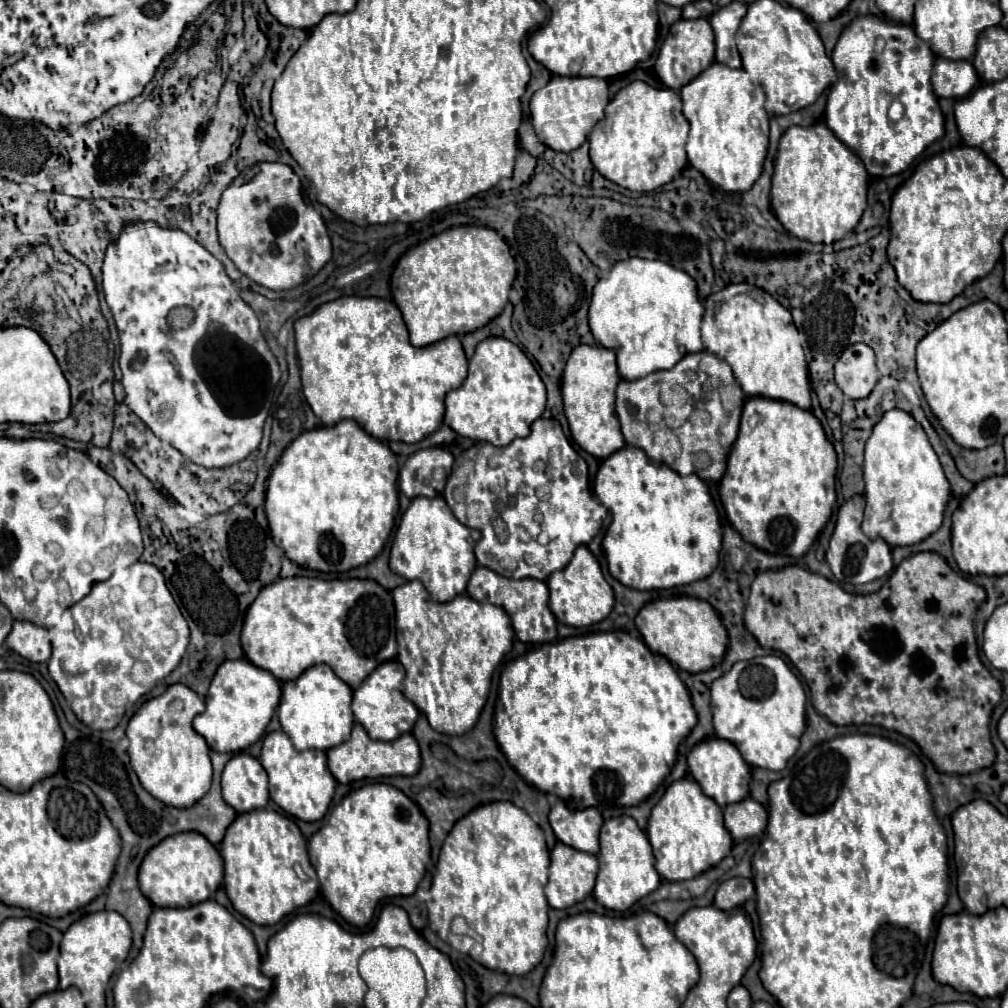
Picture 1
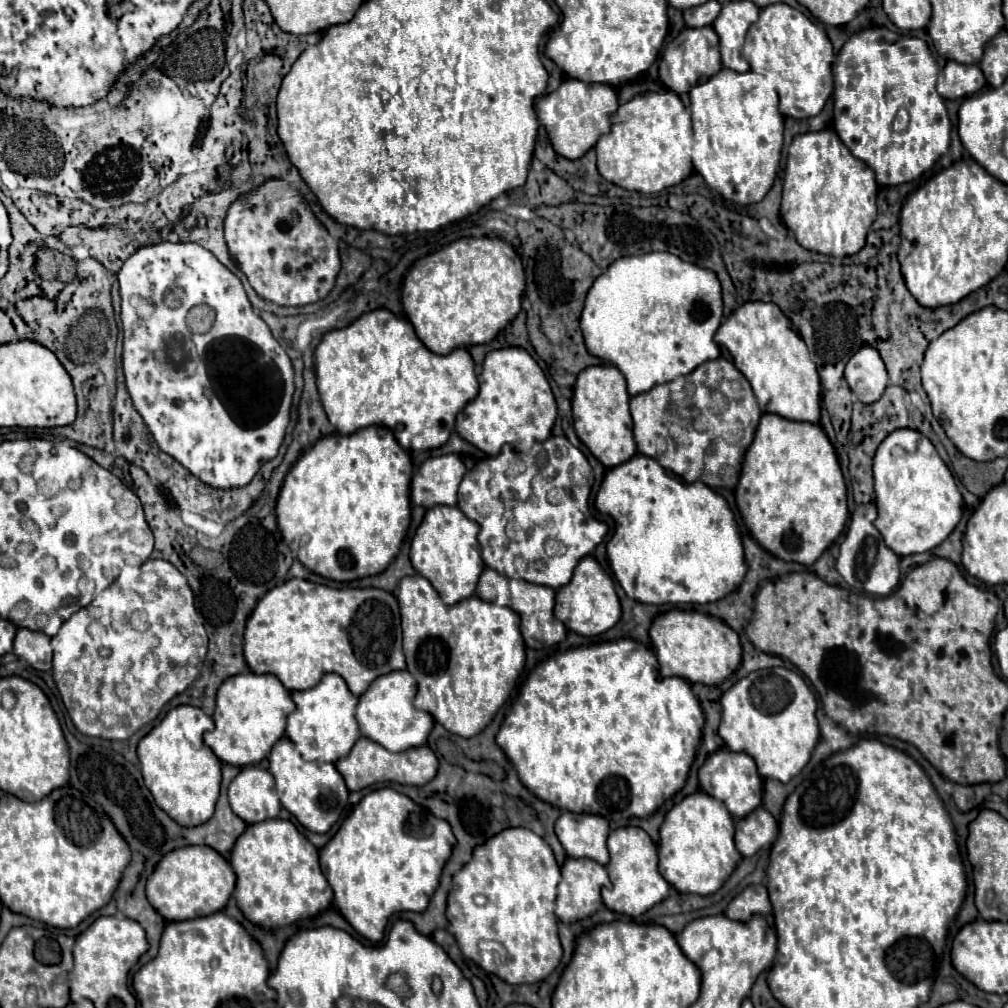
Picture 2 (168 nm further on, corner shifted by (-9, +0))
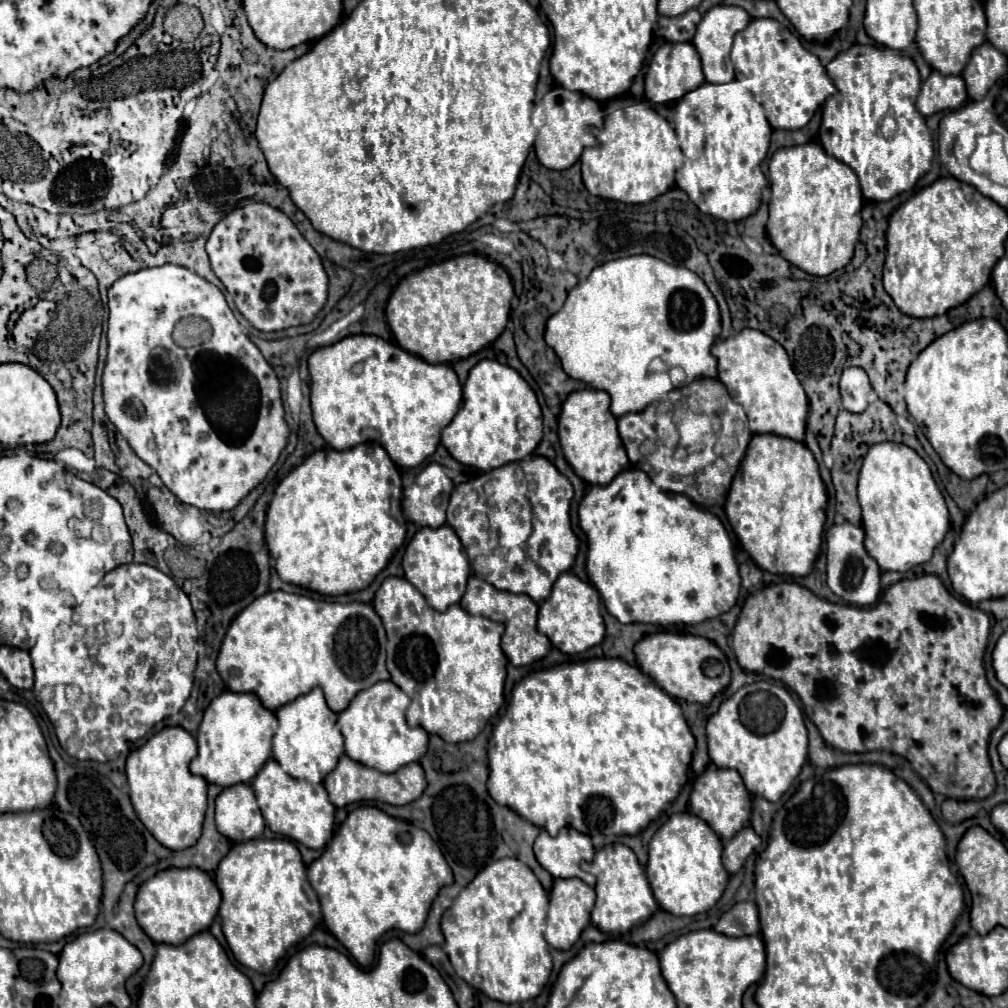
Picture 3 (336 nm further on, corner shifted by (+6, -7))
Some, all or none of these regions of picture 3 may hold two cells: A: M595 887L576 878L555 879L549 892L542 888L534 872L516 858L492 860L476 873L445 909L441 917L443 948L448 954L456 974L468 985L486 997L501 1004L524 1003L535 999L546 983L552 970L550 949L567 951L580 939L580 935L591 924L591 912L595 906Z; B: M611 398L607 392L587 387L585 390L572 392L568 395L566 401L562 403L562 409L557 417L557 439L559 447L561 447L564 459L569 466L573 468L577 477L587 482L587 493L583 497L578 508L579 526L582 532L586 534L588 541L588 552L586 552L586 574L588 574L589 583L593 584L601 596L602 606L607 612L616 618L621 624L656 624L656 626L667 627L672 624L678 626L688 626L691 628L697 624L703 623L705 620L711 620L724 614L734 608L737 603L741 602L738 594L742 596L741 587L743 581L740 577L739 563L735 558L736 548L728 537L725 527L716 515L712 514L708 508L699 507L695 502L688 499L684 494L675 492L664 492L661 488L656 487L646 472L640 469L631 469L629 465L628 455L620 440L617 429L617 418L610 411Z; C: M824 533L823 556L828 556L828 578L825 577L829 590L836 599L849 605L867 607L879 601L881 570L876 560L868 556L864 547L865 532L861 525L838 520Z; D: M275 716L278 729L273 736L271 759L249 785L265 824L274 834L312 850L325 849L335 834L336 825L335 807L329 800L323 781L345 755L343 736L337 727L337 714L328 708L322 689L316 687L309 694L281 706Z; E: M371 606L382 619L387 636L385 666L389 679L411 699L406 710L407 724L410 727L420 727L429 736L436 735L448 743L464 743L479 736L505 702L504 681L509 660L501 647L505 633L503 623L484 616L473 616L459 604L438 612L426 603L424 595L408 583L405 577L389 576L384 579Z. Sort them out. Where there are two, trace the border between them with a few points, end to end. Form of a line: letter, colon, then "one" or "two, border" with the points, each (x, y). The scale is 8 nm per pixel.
A: two, border (549, 893), (546, 918), (541, 930), (545, 942), (550, 948)
B: two, border (629, 468), (620, 471), (607, 484), (591, 484), (588, 486)
C: one
D: two, border (271, 759), (297, 779), (303, 779), (312, 783), (322, 783)
E: one

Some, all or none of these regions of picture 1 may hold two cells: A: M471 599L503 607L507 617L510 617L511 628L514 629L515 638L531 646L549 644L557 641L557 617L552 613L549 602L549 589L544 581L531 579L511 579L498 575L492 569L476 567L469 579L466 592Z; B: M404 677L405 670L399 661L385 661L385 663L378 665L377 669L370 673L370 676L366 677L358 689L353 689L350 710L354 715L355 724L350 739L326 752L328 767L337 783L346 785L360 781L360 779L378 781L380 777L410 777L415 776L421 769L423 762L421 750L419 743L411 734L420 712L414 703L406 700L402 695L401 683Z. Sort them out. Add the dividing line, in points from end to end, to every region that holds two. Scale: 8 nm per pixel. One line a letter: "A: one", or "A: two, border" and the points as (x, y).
A: one
B: two, border (355, 722), (371, 738), (376, 740), (392, 740), (401, 734), (410, 733)

